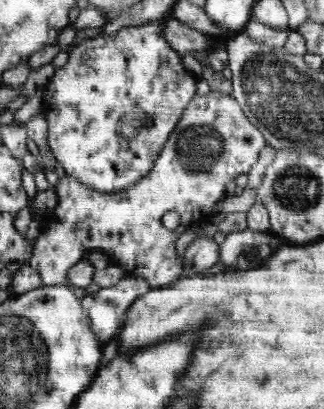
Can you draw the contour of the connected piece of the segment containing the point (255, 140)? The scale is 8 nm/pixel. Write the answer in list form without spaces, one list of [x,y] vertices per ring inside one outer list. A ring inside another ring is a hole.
[[[212,91],[204,97],[196,96],[182,115],[182,121],[178,121],[178,127],[168,136],[153,168],[137,184],[123,191],[104,193],[61,172],[55,185],[57,206],[46,213],[48,227],[41,228],[35,238],[28,265],[39,272],[44,286],[63,285],[67,282],[67,271],[86,259],[88,251],[97,250],[105,252],[121,265],[126,276],[129,274],[145,279],[152,288],[173,285],[182,277],[183,271],[183,261],[176,252],[176,240],[180,234],[189,227],[203,225],[210,218],[212,207],[222,210],[226,183],[234,181],[242,173],[248,174],[266,146],[268,144],[262,132],[246,118],[232,94]],[[168,211],[176,211],[180,216],[181,223],[177,230],[169,231],[163,225],[162,218]]]

